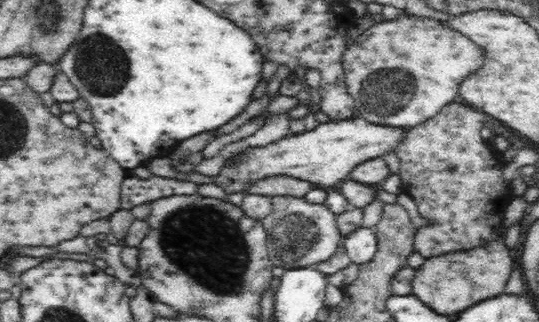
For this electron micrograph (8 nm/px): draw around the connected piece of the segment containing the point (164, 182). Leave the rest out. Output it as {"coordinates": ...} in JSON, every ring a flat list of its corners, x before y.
{"coordinates":[[153,175,142,179,128,176,120,182,120,208,130,210,133,206,153,202,172,195,193,195,197,193,194,179,177,180]]}

